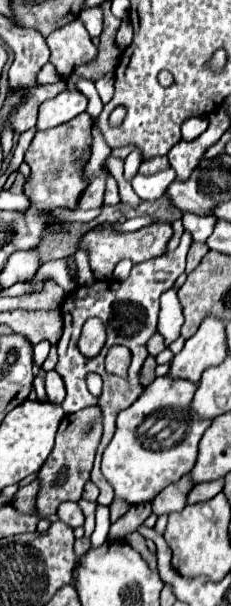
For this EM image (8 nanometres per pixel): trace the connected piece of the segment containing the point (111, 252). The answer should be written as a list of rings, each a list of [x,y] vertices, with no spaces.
[[[156,222],[156,226],[148,226],[138,232],[116,232],[112,226],[100,224],[96,230],[88,232],[82,238],[80,246],[90,252],[90,268],[92,268],[94,278],[96,280],[110,280],[116,262],[120,262],[122,258],[128,258],[134,264],[138,264],[138,262],[162,256],[166,252],[166,244],[170,238],[172,238],[172,226],[168,222]]]

